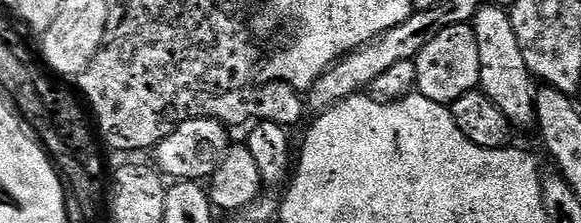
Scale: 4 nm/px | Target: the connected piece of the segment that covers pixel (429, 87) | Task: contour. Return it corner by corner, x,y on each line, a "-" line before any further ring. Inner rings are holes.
471,23
441,29
441,33
437,33
413,60
414,67
418,94
424,95
429,101
450,105
457,101
457,97
465,97
465,93
476,90
481,77
481,56

